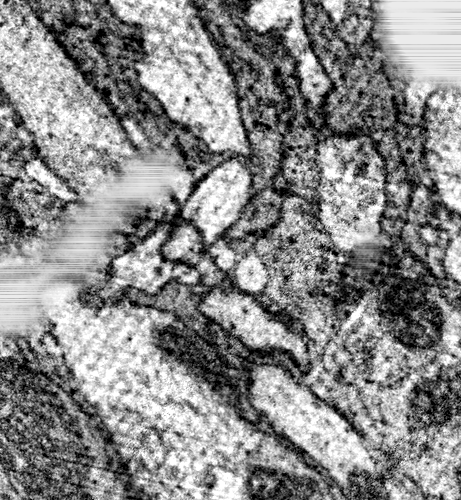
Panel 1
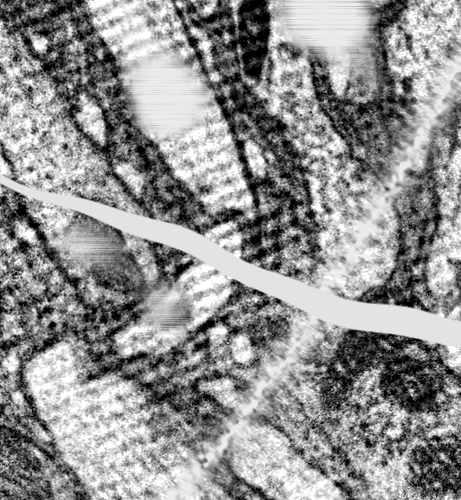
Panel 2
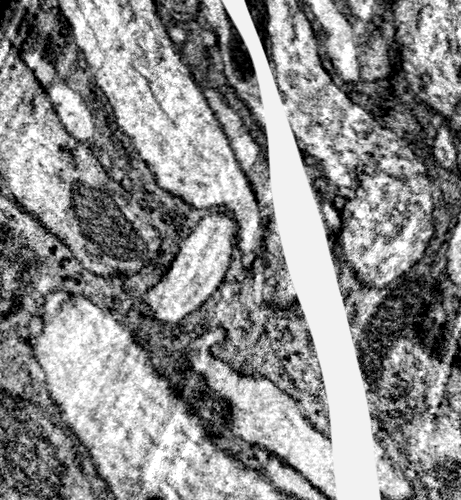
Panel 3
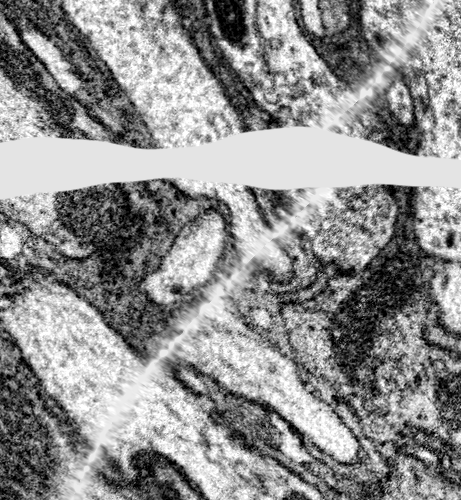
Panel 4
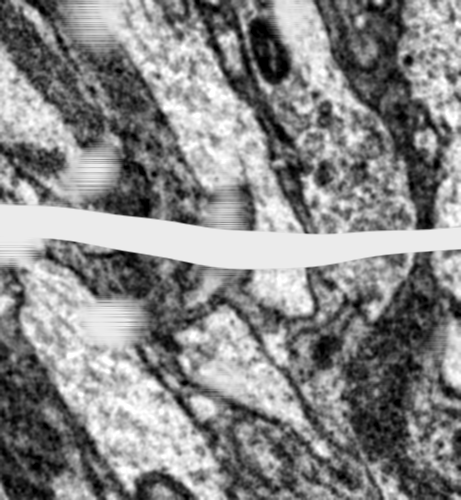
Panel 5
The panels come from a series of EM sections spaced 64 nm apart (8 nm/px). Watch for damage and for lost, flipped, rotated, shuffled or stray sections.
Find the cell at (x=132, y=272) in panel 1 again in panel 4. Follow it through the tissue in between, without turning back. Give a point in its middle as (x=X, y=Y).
(x=192, y=260)

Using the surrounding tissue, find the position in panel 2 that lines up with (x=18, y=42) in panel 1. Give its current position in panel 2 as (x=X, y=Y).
(x=23, y=91)

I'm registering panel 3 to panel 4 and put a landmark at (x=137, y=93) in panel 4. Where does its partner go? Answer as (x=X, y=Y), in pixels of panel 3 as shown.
(x=139, y=140)

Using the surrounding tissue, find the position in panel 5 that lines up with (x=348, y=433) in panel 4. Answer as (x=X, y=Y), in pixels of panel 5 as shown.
(x=361, y=470)

